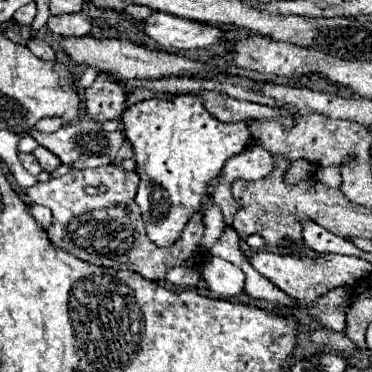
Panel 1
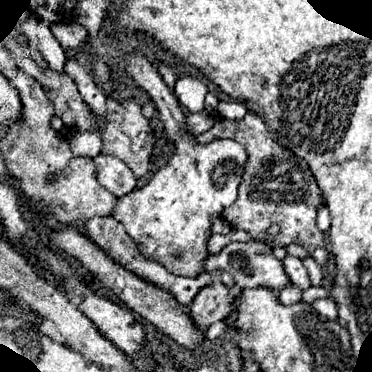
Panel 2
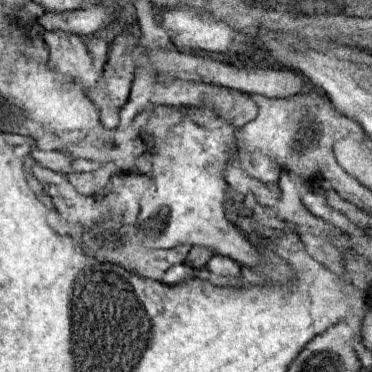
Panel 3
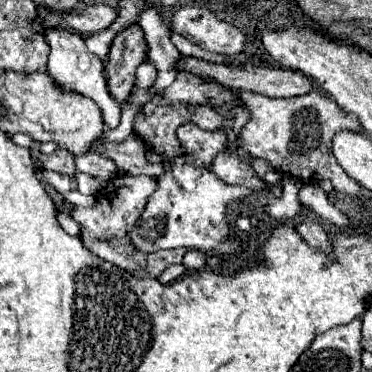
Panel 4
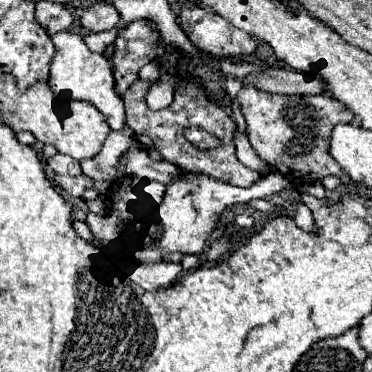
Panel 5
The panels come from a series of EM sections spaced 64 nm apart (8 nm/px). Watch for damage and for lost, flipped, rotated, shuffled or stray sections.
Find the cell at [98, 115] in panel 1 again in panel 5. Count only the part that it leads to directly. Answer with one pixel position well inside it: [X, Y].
[134, 47]

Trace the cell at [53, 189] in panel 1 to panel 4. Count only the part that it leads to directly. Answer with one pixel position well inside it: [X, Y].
[105, 229]

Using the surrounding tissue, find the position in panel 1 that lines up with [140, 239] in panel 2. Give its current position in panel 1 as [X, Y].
[204, 118]

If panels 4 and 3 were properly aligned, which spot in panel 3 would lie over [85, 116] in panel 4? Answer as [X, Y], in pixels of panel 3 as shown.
[85, 116]

